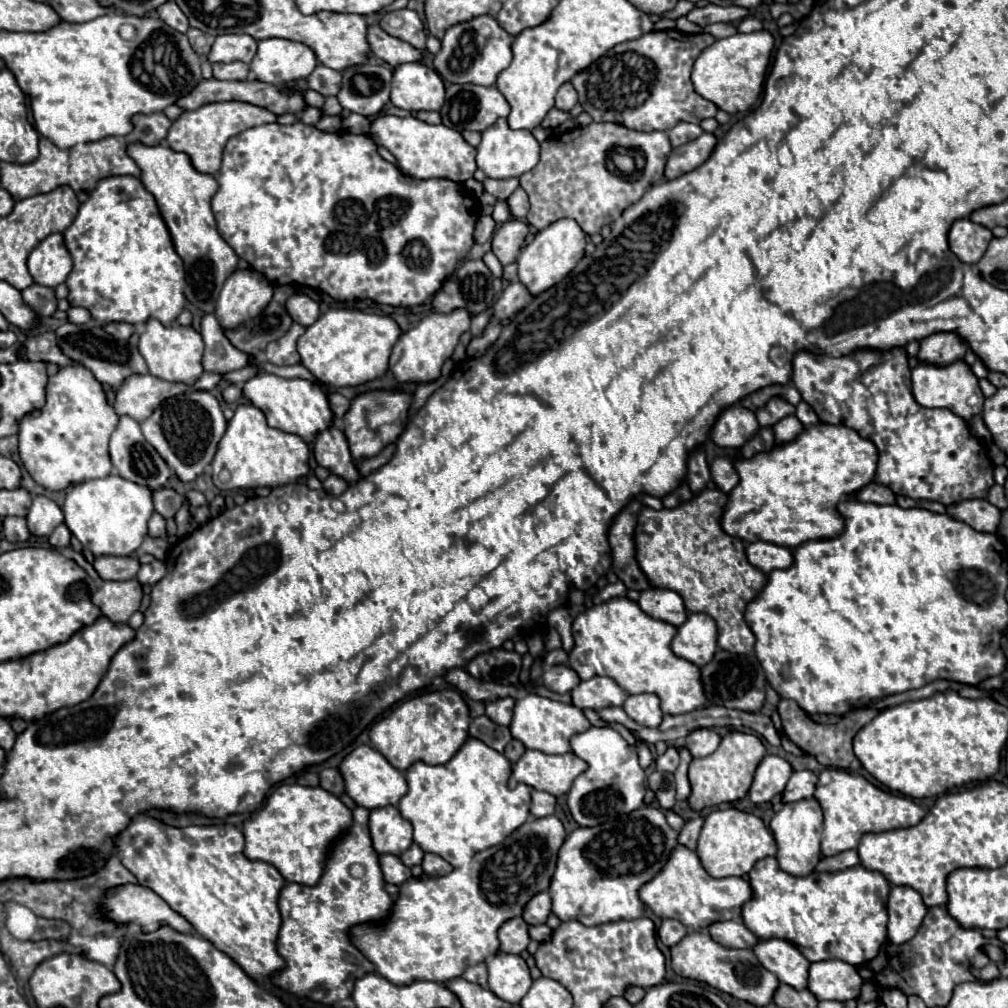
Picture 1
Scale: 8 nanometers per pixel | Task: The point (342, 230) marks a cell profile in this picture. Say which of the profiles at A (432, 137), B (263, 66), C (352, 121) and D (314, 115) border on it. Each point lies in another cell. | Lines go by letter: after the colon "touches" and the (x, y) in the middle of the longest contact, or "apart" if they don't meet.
A: touches (426, 179)
B: apart
C: touches (354, 133)
D: touches (306, 123)

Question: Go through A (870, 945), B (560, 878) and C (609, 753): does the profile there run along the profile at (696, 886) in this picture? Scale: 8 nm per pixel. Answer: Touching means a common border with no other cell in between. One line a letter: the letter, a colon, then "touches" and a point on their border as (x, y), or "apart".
A: touches (749, 899)
B: touches (654, 877)
C: apart

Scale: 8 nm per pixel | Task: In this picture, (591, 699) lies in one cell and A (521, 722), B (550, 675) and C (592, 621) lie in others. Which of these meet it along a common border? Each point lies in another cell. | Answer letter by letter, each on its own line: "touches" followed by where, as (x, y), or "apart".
A: touches (577, 705)
B: touches (574, 686)
C: touches (608, 677)

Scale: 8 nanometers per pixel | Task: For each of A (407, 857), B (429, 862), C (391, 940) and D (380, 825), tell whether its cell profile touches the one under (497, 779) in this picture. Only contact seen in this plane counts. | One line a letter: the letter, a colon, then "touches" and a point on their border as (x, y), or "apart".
A: touches (420, 847)
B: touches (442, 858)
C: touches (491, 845)
D: touches (408, 821)

